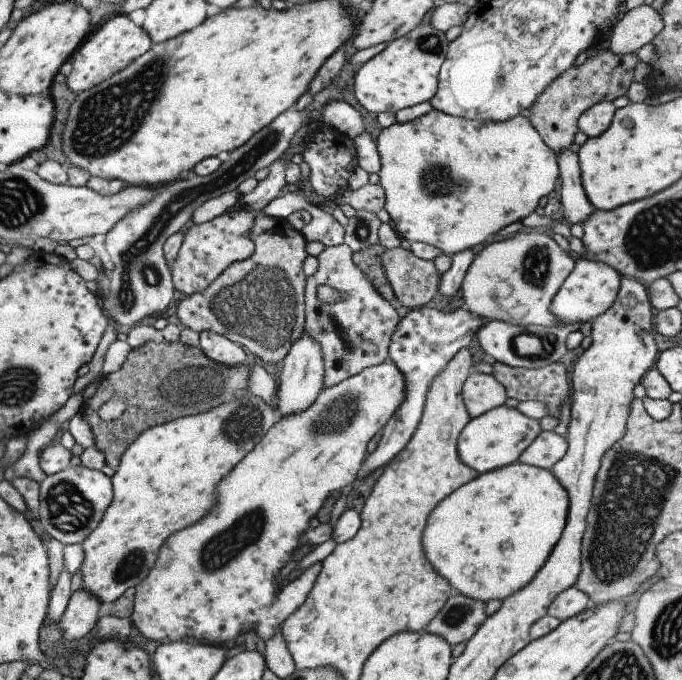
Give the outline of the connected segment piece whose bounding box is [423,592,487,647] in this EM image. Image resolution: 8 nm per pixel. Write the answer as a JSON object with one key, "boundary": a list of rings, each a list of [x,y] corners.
{"boundary":[[[453,592],[423,631],[437,634],[451,647],[467,642],[487,618],[484,609],[485,603]]]}

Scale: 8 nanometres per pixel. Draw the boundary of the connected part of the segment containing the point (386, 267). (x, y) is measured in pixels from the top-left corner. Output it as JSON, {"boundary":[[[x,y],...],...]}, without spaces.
{"boundary":[[[396,247],[384,250],[380,264],[395,299],[403,307],[423,307],[436,296],[440,275],[431,260],[416,258],[410,250]]]}

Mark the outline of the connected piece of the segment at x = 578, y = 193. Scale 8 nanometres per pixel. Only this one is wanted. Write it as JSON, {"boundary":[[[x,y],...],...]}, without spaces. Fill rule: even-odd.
{"boundary":[[[568,148],[556,156],[558,177],[561,180],[559,202],[563,209],[563,219],[569,224],[582,224],[594,212],[587,201],[581,182],[578,155]]]}

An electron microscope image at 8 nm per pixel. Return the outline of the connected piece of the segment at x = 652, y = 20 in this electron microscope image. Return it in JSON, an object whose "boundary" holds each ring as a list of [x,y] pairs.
{"boundary":[[[649,5],[623,10],[621,20],[616,20],[610,30],[607,50],[619,57],[636,53],[645,44],[651,43],[662,27],[660,15]]]}

